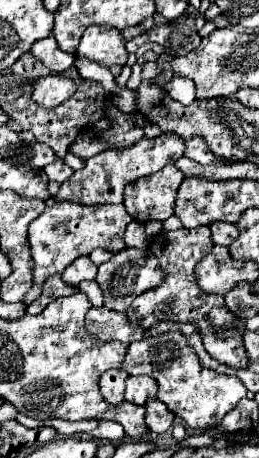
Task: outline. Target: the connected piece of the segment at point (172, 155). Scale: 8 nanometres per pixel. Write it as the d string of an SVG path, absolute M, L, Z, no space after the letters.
M161 133L155 139L139 139L131 149L109 149L91 159L79 171L75 171L67 181L61 183L55 201L71 201L79 205L107 205L107 203L123 203L123 189L143 175L153 175L161 171L165 165L175 163L183 155L185 141L175 133Z

